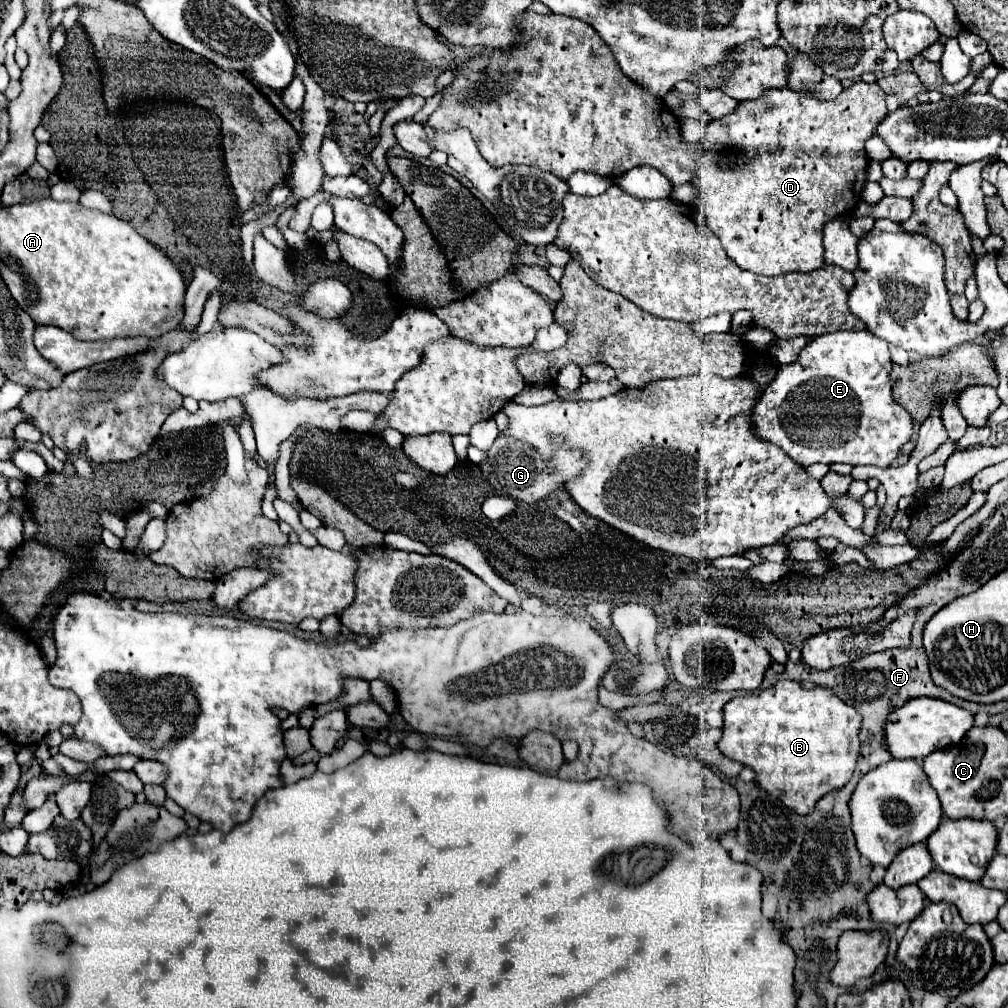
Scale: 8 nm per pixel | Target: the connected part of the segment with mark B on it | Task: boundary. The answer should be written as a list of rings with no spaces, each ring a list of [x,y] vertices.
[[[780,680],[760,694],[738,696],[724,706],[724,734],[718,742],[718,748],[726,756],[758,772],[760,788],[780,798],[798,814],[810,814],[822,796],[834,788],[842,788],[852,778],[860,752],[860,728],[862,716],[858,716],[858,710],[838,700],[830,688],[804,688],[796,680]]]

